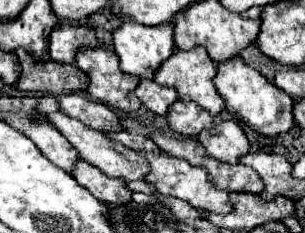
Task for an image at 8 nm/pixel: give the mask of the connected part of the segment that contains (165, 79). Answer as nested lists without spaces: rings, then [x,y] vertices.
[[[194,47],[190,51],[178,51],[176,49],[172,53],[172,57],[166,63],[162,63],[162,67],[156,71],[154,81],[160,85],[166,85],[166,87],[174,87],[182,101],[194,101],[202,109],[206,109],[212,117],[216,117],[224,109],[226,103],[214,87],[214,75],[216,75],[216,63],[208,57],[206,49]]]

